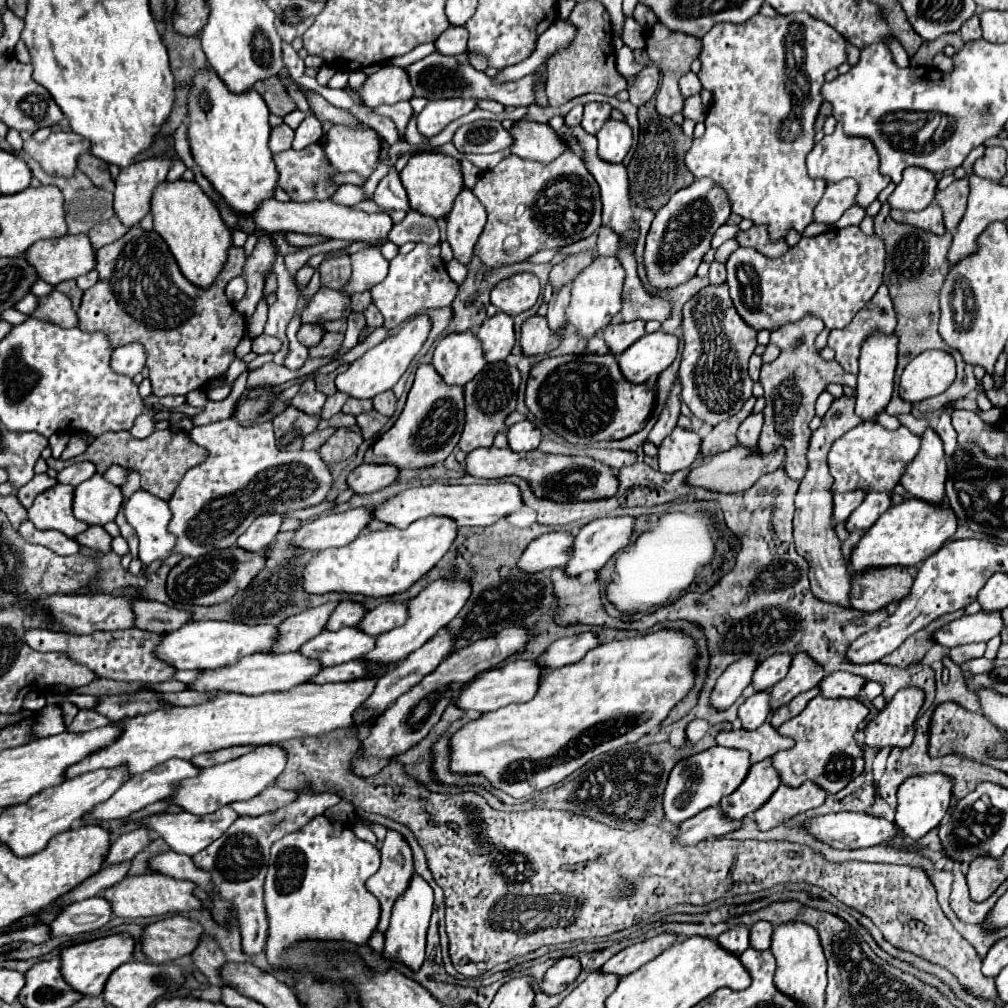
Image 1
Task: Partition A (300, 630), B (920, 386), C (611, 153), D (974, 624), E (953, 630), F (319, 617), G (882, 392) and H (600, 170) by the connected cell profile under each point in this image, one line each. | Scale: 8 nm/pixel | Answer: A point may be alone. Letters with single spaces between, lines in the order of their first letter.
A F
B
C
D E
G
H

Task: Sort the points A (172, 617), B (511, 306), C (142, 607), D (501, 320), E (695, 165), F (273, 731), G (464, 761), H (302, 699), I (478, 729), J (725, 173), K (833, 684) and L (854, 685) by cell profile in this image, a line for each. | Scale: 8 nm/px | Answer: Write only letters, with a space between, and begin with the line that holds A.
A C
B
D
E J
F H
G I
K L

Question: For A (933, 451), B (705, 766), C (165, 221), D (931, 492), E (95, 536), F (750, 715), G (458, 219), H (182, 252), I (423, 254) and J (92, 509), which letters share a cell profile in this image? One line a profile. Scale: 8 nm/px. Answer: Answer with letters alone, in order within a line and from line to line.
A D
B
C H
E
F
G
I
J

